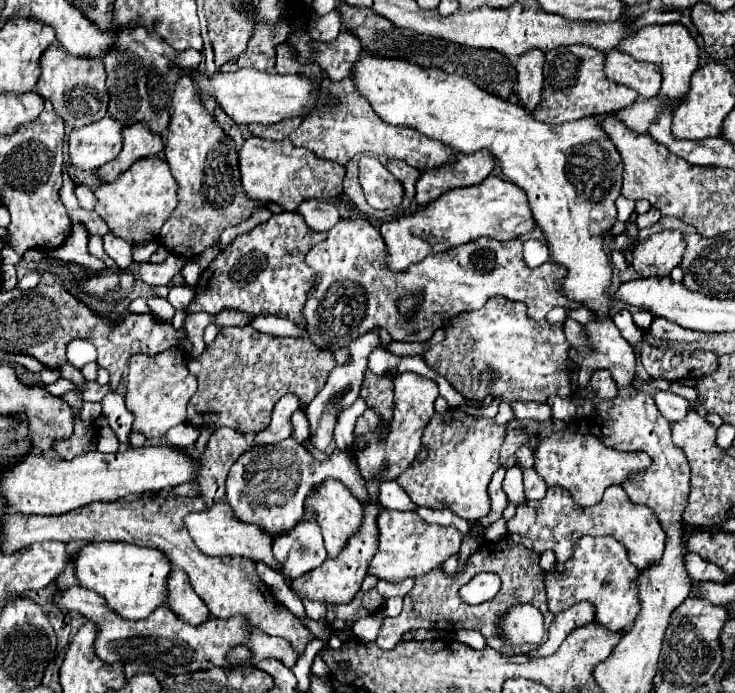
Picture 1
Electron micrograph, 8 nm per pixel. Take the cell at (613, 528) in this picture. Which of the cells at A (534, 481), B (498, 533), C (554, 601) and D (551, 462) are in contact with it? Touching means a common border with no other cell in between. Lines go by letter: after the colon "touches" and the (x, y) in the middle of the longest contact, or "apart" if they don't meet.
A: touches (541, 498)
B: touches (506, 528)
C: touches (603, 536)
D: touches (575, 500)

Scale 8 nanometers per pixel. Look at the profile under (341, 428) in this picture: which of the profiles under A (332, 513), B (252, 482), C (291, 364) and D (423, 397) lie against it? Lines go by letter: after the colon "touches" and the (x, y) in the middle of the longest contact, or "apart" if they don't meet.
A: apart
B: touches (343, 448)
C: apart
D: touches (355, 424)

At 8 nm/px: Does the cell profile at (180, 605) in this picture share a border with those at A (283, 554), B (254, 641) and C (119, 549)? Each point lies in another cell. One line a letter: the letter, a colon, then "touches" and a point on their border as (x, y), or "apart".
A: apart
B: touches (184, 619)
C: touches (168, 587)

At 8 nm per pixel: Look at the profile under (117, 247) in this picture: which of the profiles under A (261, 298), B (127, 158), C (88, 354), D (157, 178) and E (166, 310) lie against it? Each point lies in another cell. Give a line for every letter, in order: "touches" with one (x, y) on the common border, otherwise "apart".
A: apart
B: apart
C: apart
D: touches (120, 237)
E: apart

